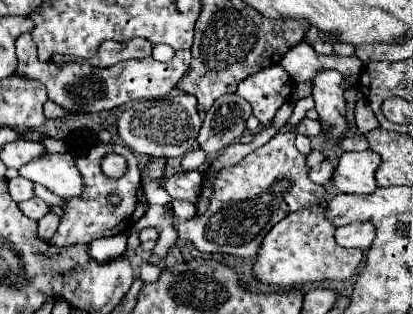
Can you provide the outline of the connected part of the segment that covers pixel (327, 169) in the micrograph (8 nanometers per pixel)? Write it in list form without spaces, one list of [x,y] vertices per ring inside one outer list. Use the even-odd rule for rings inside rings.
[[[327,159],[321,165],[313,167],[309,173],[309,179],[317,185],[327,185],[331,181],[331,177],[333,177],[333,165]]]

